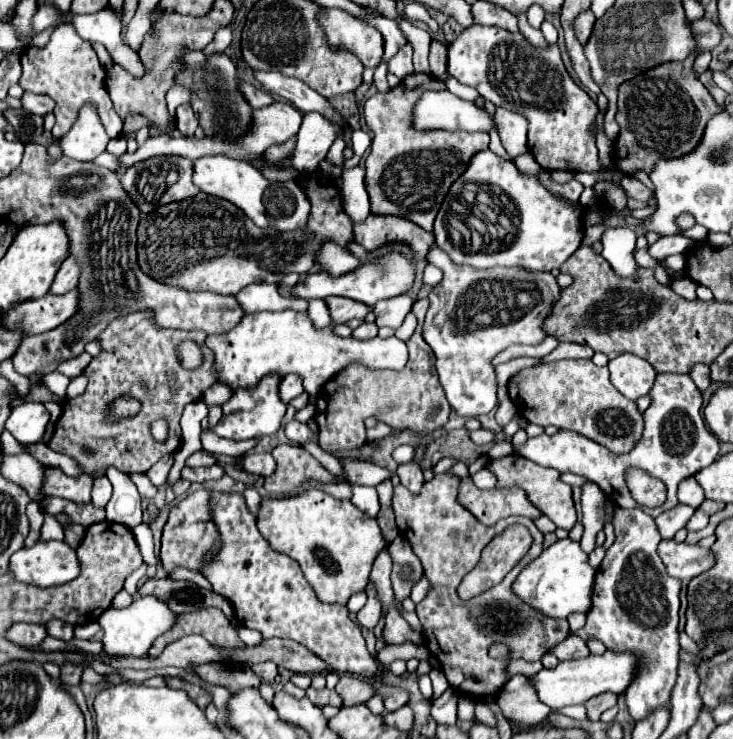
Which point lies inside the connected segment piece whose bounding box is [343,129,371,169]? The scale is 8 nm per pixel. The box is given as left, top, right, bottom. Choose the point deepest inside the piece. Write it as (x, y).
(361, 141)

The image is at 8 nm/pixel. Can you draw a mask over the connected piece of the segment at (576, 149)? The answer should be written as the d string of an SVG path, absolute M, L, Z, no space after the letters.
M473 25L449 45L449 75L453 75L459 83L477 89L479 95L495 107L521 113L529 123L531 155L543 169L563 169L571 173L597 173L607 169L613 173L609 183L617 185L625 177L617 163L611 161L609 167L603 167L599 161L599 151L591 133L599 107L567 73L557 43L539 49L533 47L523 33Z

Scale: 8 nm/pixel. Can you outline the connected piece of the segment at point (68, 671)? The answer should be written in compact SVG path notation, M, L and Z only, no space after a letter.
M65 663L61 667L61 683L63 685L79 685L81 683L81 673L83 669L73 665L73 663Z

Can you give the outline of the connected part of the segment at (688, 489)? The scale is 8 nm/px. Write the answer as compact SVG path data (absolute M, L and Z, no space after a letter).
M687 477L679 483L677 496L679 502L690 505L695 509L705 500L704 491L701 485L695 481L695 477Z

